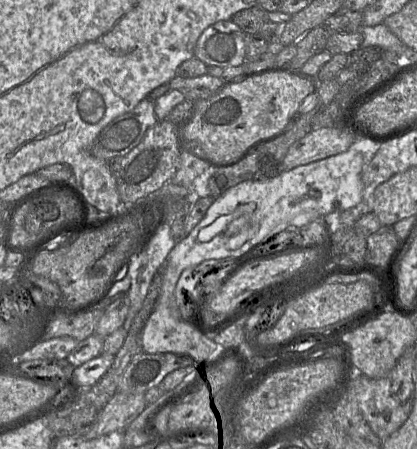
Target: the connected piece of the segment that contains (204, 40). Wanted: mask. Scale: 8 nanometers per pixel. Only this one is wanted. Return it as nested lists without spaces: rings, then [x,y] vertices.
[[[232,20],[218,21],[201,33],[194,56],[207,66],[240,66],[246,60],[246,33]]]

